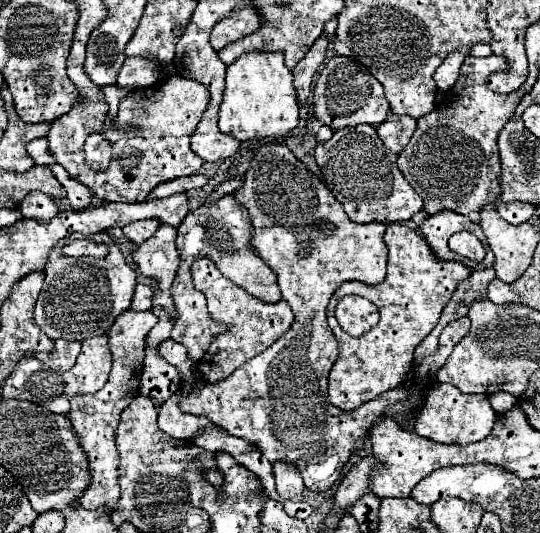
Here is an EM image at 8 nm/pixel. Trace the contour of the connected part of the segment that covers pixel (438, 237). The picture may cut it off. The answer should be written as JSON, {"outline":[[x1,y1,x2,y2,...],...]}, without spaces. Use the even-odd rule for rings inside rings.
{"outline":[[442,212,442,214,436,214,436,216,428,216,422,224,420,224,420,234,424,236,424,240,428,242,430,250,436,254,438,260,458,260,458,262,464,262,468,268,492,268,494,266,494,254,492,253,488,242,486,242,486,236,482,232,482,228,474,222,470,222,466,216,460,216,460,214,454,214,454,212],[460,230,468,230,472,232,480,242,482,242,484,248,486,248,486,258,482,261,482,264,476,264,468,258,458,258,458,254,450,252,448,248,448,240,454,232,460,232]]}

